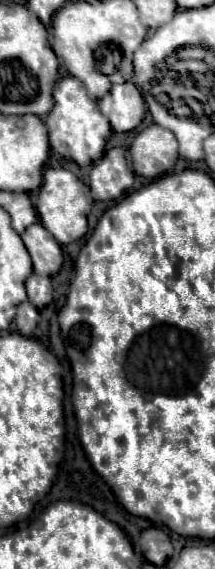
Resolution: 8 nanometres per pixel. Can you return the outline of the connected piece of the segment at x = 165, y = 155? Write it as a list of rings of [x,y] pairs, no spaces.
[[[152,124],[134,138],[130,154],[138,176],[158,178],[174,168],[178,160],[178,142],[170,130]]]

